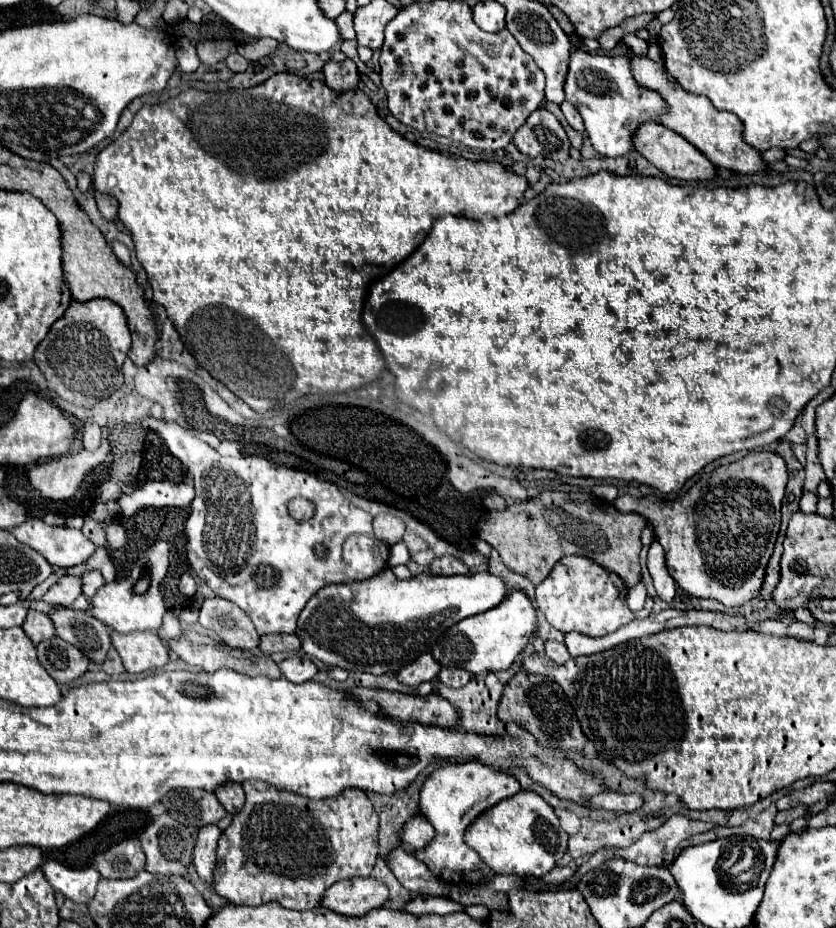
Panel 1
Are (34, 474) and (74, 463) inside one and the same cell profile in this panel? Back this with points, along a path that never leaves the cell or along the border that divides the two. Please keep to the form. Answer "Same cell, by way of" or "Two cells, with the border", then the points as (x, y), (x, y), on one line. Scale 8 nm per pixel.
Same cell, by way of (53, 467)

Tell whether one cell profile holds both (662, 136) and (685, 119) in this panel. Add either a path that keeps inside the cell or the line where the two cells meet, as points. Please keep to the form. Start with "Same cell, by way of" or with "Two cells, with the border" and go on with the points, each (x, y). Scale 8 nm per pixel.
Two cells, with the border (660, 121), (661, 124), (668, 126), (671, 130), (685, 138), (685, 140), (691, 142), (695, 148), (698, 148), (703, 154), (712, 159), (718, 167)

